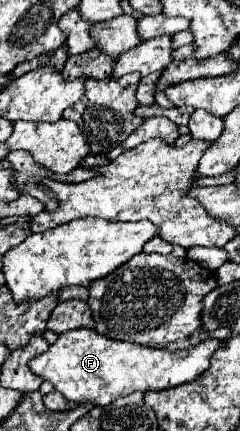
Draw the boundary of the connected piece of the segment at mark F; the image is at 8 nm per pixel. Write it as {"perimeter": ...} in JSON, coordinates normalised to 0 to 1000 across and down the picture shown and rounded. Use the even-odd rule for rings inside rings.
{"perimeter":[[[300,763],[242,782],[208,810],[125,838],[125,856],[208,884],[283,930],[392,935],[408,944],[525,921],[558,907],[675,907],[758,889],[792,889],[875,847],[892,814],[925,810],[925,787],[858,787],[758,814],[700,814],[542,791],[483,791],[400,773],[392,763]]]}

